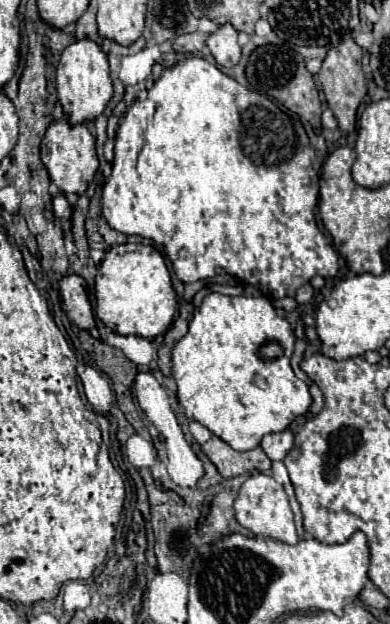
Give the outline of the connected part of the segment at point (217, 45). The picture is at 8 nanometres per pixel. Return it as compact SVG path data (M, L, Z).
M223 24L207 38L207 48L221 66L235 66L241 58L241 46L237 44L237 30L231 24Z

